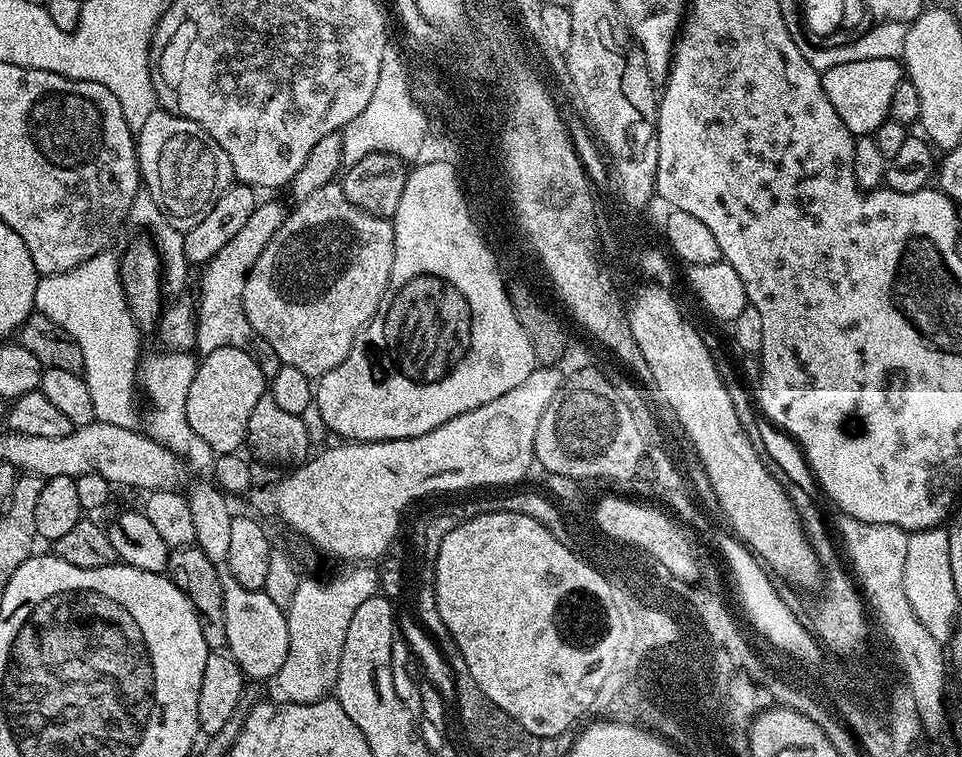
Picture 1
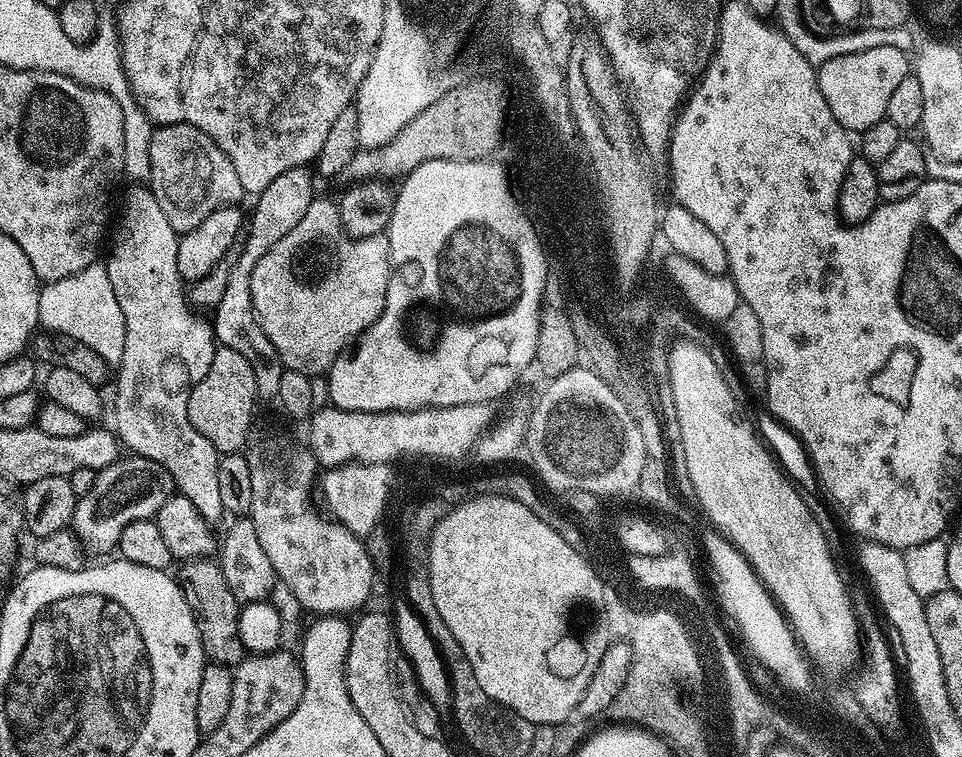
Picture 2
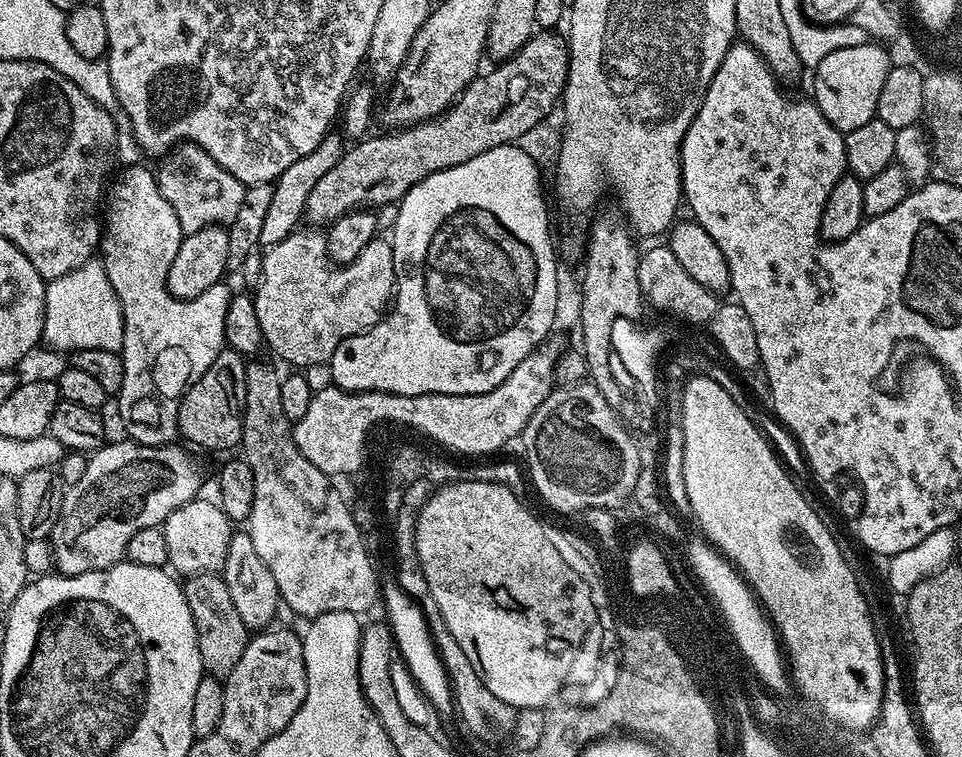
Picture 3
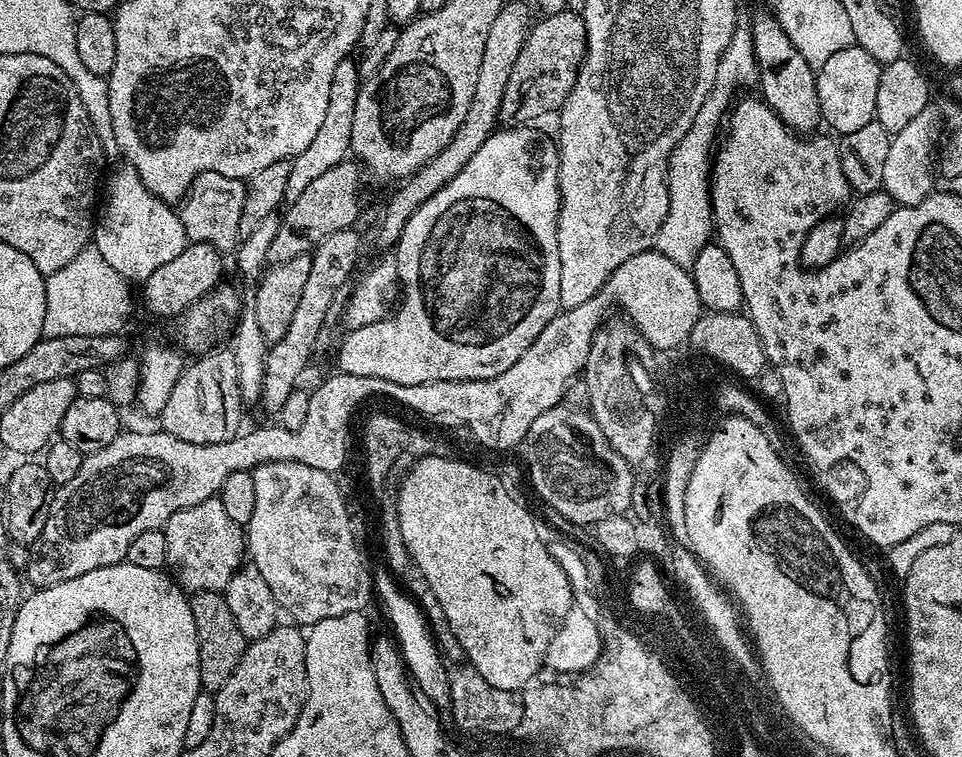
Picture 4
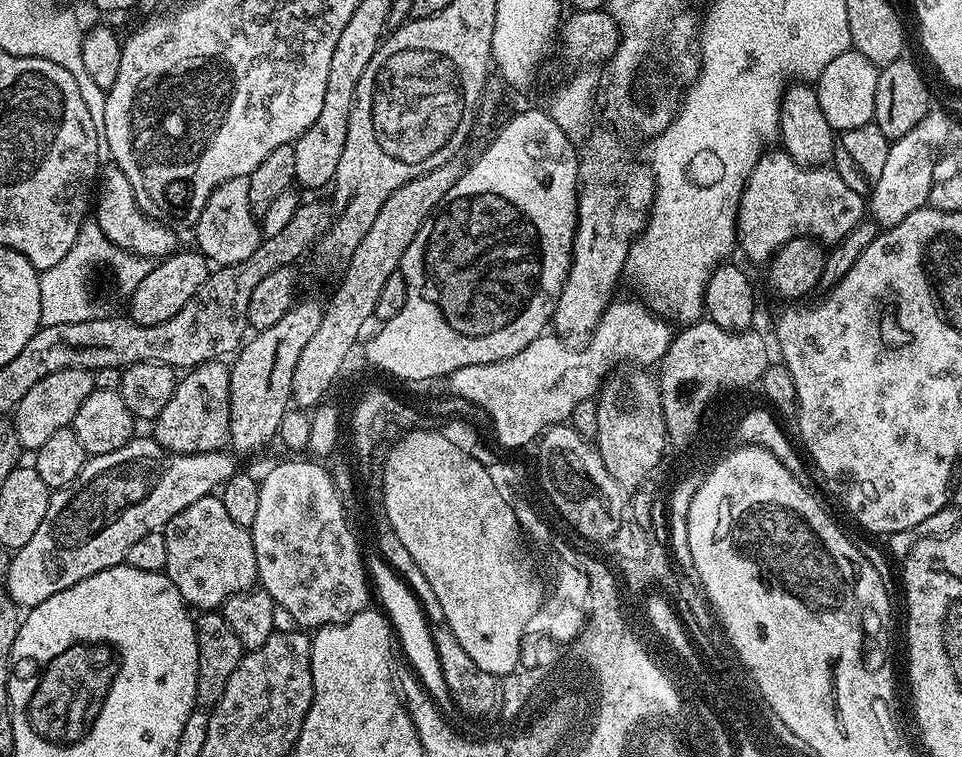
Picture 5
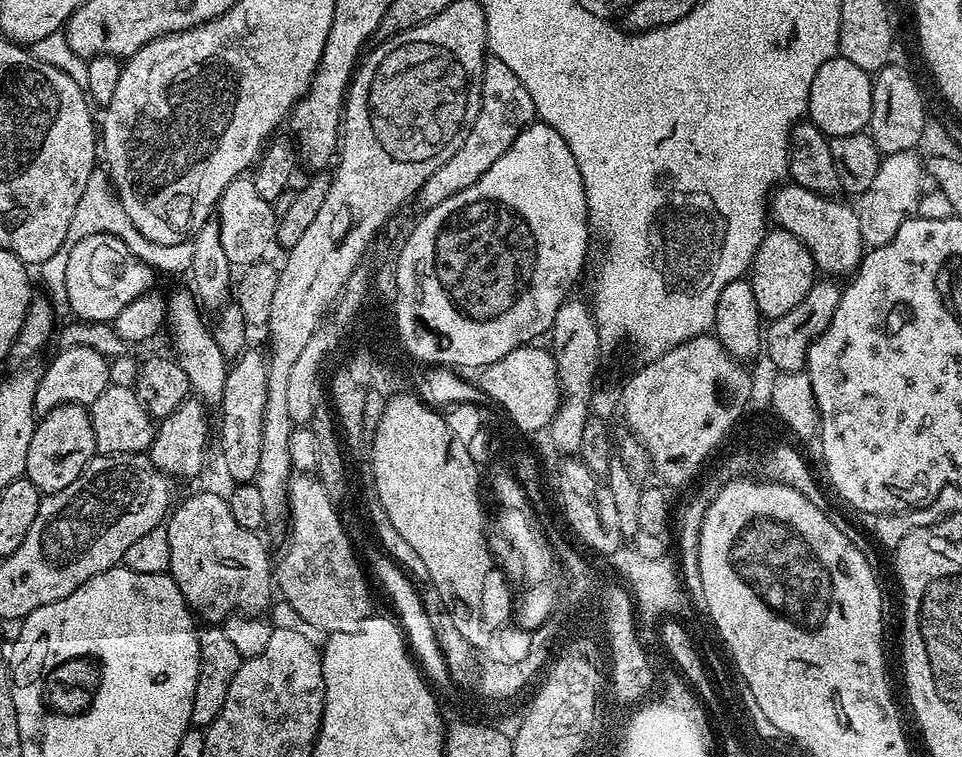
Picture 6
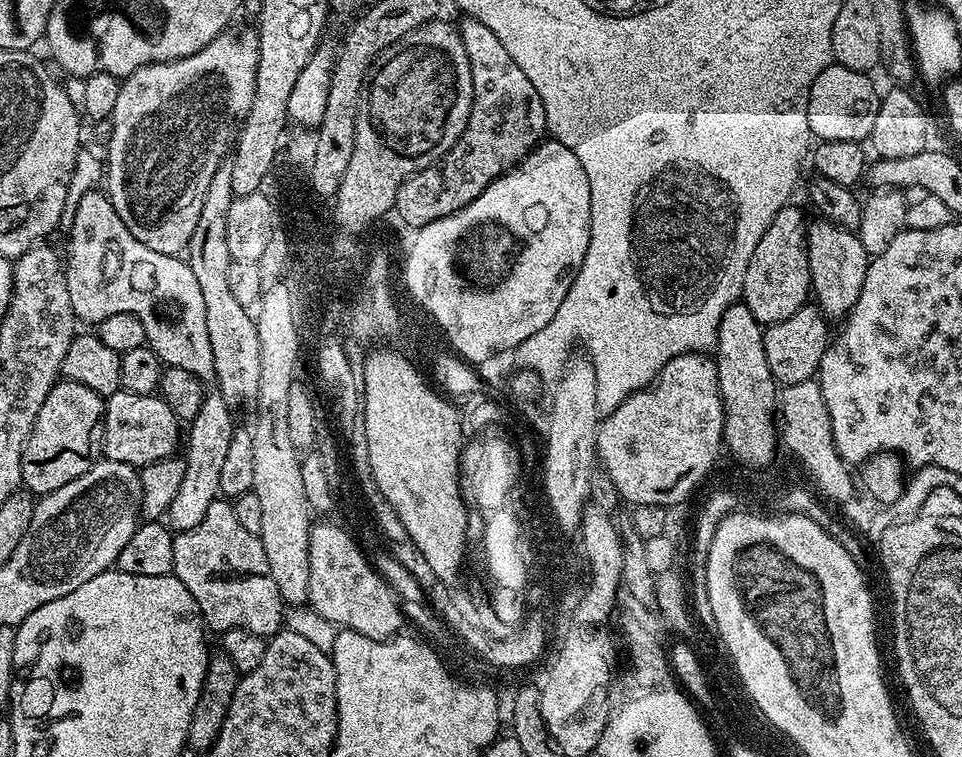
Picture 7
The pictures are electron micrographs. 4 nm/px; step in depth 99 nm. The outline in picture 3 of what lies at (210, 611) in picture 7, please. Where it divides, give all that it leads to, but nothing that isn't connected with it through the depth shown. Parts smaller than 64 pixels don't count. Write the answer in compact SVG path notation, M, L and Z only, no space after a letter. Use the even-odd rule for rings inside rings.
M197 498L186 502L186 506L178 506L178 510L171 512L162 525L168 564L173 573L184 578L203 572L219 573L226 562L226 550L230 550L233 521L229 520L215 499L204 499Z

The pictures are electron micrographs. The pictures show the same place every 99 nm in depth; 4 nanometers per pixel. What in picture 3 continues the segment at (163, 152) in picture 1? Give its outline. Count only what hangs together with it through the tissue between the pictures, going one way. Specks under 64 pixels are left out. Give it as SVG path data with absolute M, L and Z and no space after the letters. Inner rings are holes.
M177 144L172 151L164 153L159 164L160 168L155 169L155 174L162 198L174 206L174 214L178 214L178 222L185 234L197 232L211 224L231 224L234 214L238 214L242 206L246 185L218 166L218 162L214 162L214 158L210 158L210 154L202 150L199 144Z

